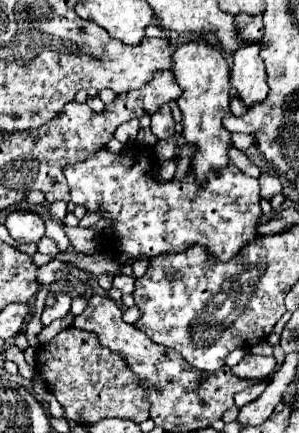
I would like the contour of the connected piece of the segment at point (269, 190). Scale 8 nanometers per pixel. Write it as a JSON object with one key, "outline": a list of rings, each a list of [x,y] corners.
{"outline":[[[262,172],[258,182],[260,182],[260,196],[266,200],[270,200],[274,194],[278,194],[282,190],[282,180],[276,174]]]}

